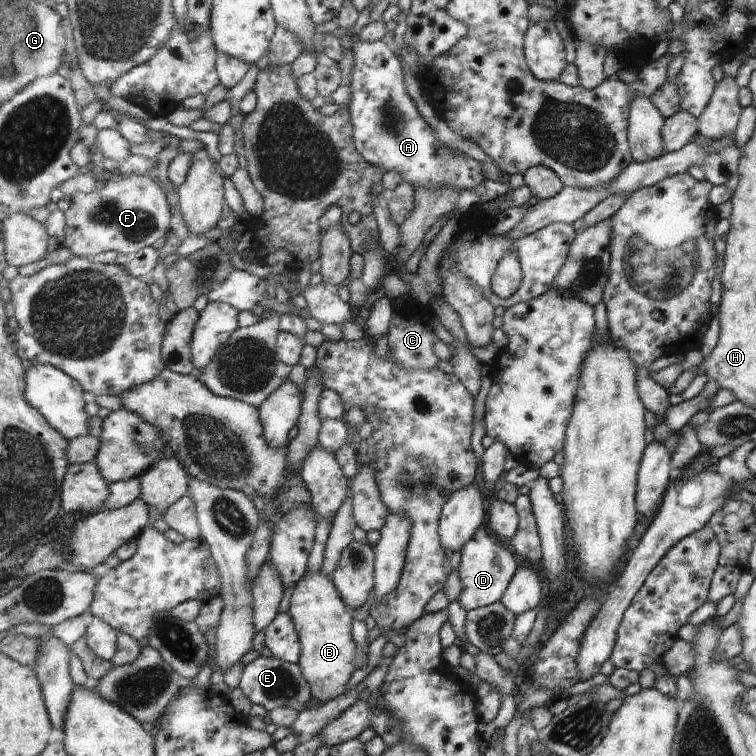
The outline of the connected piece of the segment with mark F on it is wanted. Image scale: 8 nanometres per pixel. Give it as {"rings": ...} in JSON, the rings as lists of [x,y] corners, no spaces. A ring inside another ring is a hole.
{"rings":[[[118,169],[107,175],[105,187],[92,194],[74,195],[68,217],[64,246],[76,257],[92,257],[100,252],[115,250],[120,255],[134,254],[153,247],[172,228],[172,210],[168,196],[160,183],[146,175],[125,175]]]}

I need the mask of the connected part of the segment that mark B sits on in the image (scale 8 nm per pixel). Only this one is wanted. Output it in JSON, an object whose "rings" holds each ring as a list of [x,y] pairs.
{"rings":[[[323,570],[302,579],[292,596],[288,612],[294,617],[301,634],[303,653],[300,664],[311,684],[317,704],[329,703],[345,695],[354,678],[354,672],[359,668],[359,646],[353,633],[355,619],[348,607],[349,604],[332,577],[326,576]]]}

